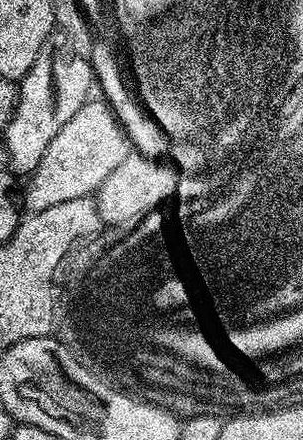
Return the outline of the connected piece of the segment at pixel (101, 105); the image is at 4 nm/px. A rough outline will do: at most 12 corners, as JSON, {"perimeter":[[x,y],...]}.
{"perimeter":[[84,102],[30,171],[32,212],[96,193],[124,131]]}

